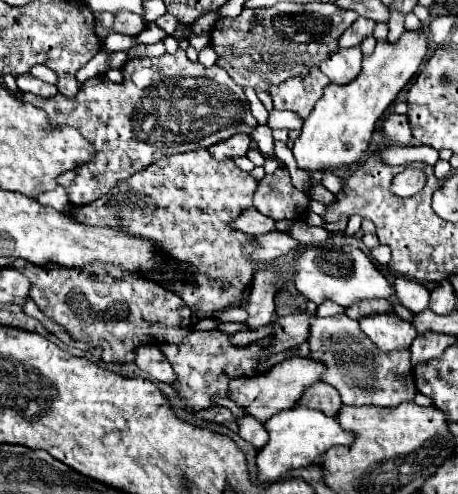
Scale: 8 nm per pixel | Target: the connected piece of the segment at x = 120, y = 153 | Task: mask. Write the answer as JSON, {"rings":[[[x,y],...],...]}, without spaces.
{"rings":[[[178,50],[176,54],[164,54],[160,58],[132,58],[124,64],[124,80],[120,84],[110,82],[104,76],[90,78],[82,84],[78,96],[66,98],[62,94],[56,94],[54,98],[42,98],[36,94],[22,94],[22,100],[28,104],[46,110],[48,120],[52,126],[72,126],[76,128],[86,140],[92,142],[96,148],[96,156],[86,162],[84,166],[76,168],[78,176],[74,184],[70,184],[68,196],[70,202],[76,206],[90,204],[110,192],[120,180],[126,180],[128,176],[134,176],[136,172],[142,172],[148,168],[154,160],[178,152],[190,152],[198,148],[208,148],[216,142],[226,140],[232,134],[252,134],[252,130],[258,126],[256,118],[250,112],[246,94],[242,88],[228,76],[226,70],[212,66],[204,68],[200,62],[190,62],[184,50]]]}

